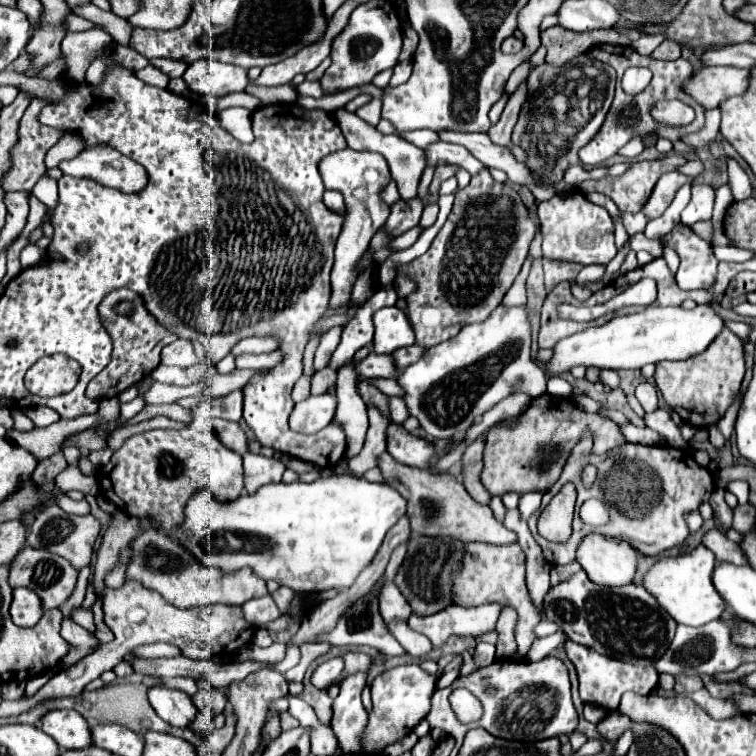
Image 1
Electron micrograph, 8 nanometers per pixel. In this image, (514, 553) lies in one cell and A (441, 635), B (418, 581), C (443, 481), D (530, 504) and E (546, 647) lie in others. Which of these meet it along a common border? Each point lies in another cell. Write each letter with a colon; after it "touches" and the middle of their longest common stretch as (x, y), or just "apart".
A: touches (478, 604)
B: touches (459, 571)
C: touches (492, 543)
D: apart
E: touches (529, 648)

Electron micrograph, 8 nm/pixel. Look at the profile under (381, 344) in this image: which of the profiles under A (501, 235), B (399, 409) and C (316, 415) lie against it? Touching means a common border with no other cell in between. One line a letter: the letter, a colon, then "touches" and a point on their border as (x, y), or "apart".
A: touches (412, 329)
B: apart
C: apart

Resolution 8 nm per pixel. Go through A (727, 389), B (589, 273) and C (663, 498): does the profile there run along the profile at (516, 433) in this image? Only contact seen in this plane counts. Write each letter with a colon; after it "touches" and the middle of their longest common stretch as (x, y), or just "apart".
A: apart
B: apart
C: touches (592, 451)

